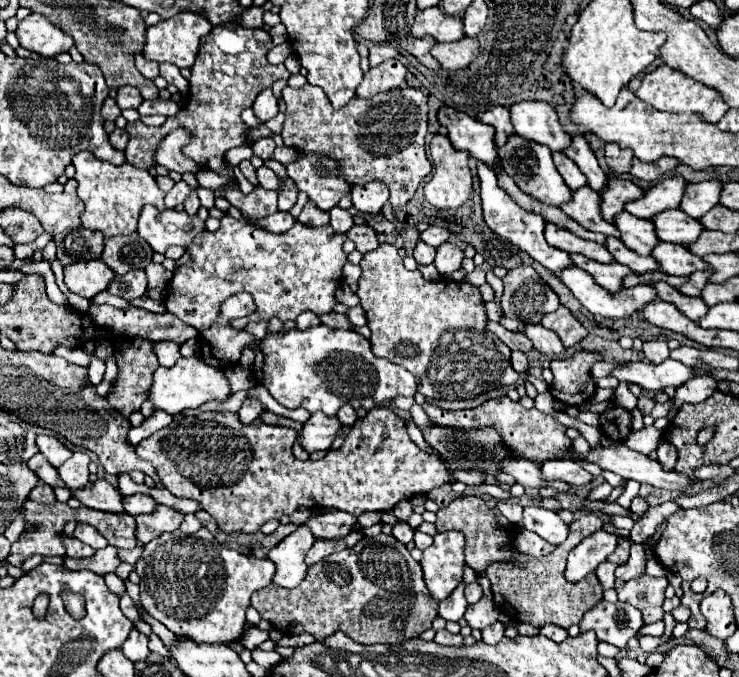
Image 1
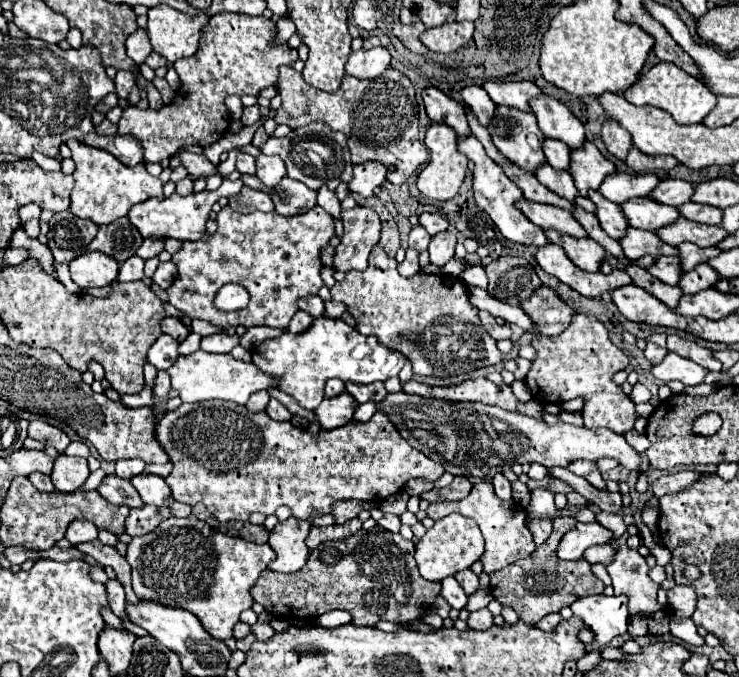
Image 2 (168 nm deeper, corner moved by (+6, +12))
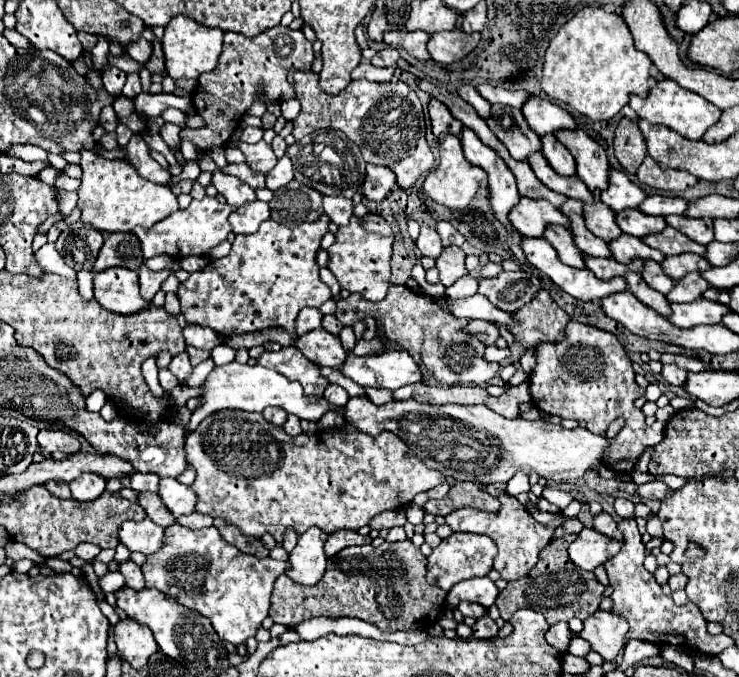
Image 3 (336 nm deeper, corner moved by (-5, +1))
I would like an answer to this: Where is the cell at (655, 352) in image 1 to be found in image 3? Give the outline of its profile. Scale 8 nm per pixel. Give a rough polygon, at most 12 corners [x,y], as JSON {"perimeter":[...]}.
{"perimeter":[[663,365],[661,377],[671,385],[683,385],[687,371]]}

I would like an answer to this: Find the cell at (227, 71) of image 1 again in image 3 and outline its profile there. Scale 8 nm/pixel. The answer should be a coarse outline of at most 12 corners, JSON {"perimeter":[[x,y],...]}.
{"perimeter":[[283,25],[227,31],[191,95],[201,151],[227,147],[253,101],[291,99],[313,45]]}

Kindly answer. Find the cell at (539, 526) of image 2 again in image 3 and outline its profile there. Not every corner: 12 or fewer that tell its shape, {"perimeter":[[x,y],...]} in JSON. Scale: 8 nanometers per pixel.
{"perimeter":[[579,519],[565,521],[555,529],[553,539],[565,533],[579,533],[583,523]]}

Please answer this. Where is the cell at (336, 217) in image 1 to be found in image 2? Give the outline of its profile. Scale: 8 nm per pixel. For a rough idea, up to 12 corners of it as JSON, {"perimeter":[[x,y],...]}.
{"perimeter":[[328,188],[318,190],[318,206],[340,218],[340,200]]}

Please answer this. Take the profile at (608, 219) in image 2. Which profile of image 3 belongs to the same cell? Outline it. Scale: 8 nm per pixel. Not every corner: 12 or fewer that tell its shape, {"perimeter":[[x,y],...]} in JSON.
{"perimeter":[[599,199],[583,207],[587,229],[603,241],[615,241],[623,231],[615,213]]}

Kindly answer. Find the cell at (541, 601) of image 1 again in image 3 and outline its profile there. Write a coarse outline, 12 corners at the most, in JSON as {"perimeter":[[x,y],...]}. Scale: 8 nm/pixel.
{"perimeter":[[577,535],[539,553],[497,597],[505,621],[519,609],[549,625],[587,619],[605,587],[571,563]]}

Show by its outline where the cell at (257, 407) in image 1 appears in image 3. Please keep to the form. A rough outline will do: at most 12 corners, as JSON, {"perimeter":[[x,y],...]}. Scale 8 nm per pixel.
{"perimeter":[[267,407],[263,417],[273,425],[283,425],[287,413],[279,407]]}

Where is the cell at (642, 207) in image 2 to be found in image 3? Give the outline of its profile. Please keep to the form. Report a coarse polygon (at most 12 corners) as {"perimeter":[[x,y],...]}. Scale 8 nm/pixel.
{"perimeter":[[639,209],[619,211],[617,223],[633,237],[653,235],[667,227],[663,217]]}

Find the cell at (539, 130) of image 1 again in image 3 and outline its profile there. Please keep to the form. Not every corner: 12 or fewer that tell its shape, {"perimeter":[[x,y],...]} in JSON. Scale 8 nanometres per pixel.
{"perimeter":[[493,85],[477,91],[491,105],[521,109],[531,97],[527,91],[509,91]]}

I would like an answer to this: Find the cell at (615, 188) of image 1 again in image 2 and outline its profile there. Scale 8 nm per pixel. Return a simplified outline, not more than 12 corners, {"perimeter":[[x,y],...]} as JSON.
{"perimeter":[[590,140],[570,152],[568,172],[582,196],[614,170]]}

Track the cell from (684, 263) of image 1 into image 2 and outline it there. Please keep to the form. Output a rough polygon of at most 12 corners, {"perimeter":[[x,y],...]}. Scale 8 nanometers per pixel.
{"perimeter":[[628,228],[618,240],[626,258],[676,256],[654,232]]}

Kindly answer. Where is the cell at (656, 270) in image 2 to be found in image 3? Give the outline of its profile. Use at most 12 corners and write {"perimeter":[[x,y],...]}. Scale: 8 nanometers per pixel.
{"perimeter":[[645,261],[643,279],[663,295],[675,287],[661,263]]}

